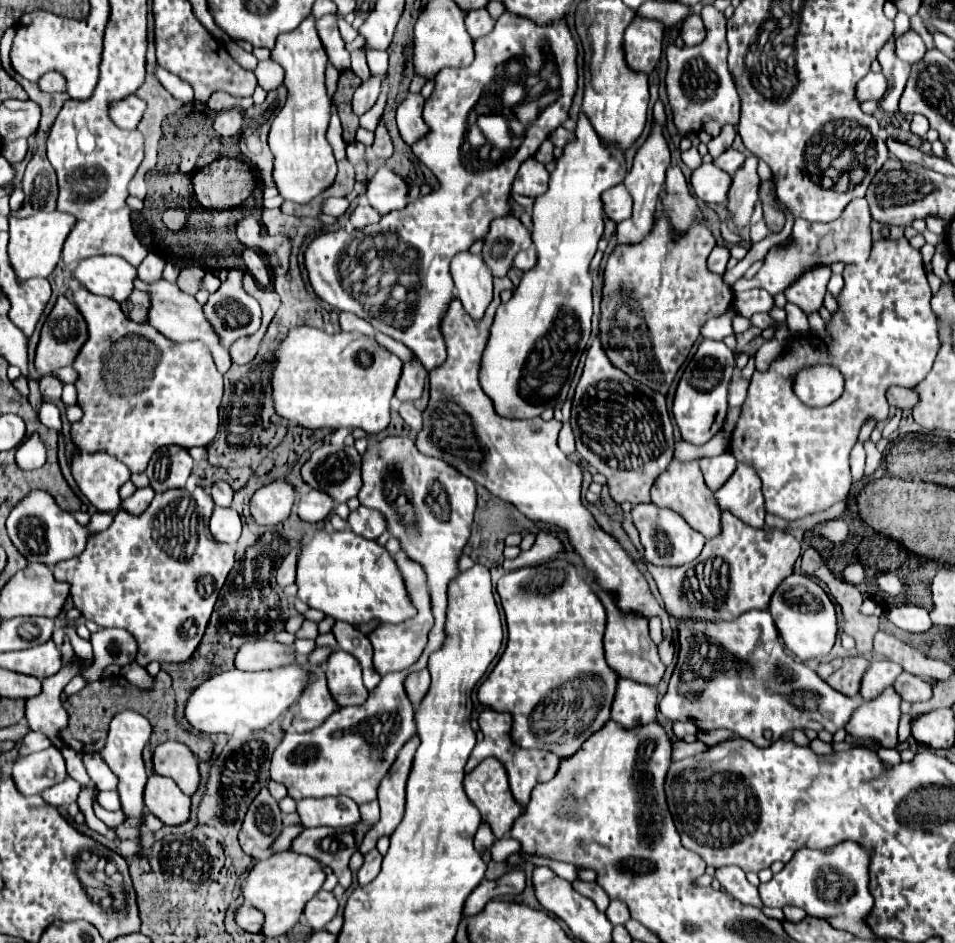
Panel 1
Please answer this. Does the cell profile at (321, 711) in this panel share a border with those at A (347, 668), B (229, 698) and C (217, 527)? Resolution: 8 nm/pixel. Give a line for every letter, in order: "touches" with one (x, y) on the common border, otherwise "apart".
A: touches (329, 690)
B: touches (305, 684)
C: apart

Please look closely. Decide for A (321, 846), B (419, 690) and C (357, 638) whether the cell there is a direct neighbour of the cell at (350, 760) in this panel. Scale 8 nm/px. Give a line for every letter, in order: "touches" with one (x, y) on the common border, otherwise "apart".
A: touches (368, 801)
B: touches (405, 692)
C: touches (377, 684)

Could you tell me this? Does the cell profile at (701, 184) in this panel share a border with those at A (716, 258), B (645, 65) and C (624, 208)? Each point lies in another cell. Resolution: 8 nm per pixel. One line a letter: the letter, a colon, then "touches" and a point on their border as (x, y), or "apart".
A: apart
B: apart
C: apart

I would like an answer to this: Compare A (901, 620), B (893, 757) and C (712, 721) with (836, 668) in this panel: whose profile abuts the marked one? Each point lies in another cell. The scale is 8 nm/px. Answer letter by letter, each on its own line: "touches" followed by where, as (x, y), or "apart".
A: apart
B: apart
C: touches (831, 686)

